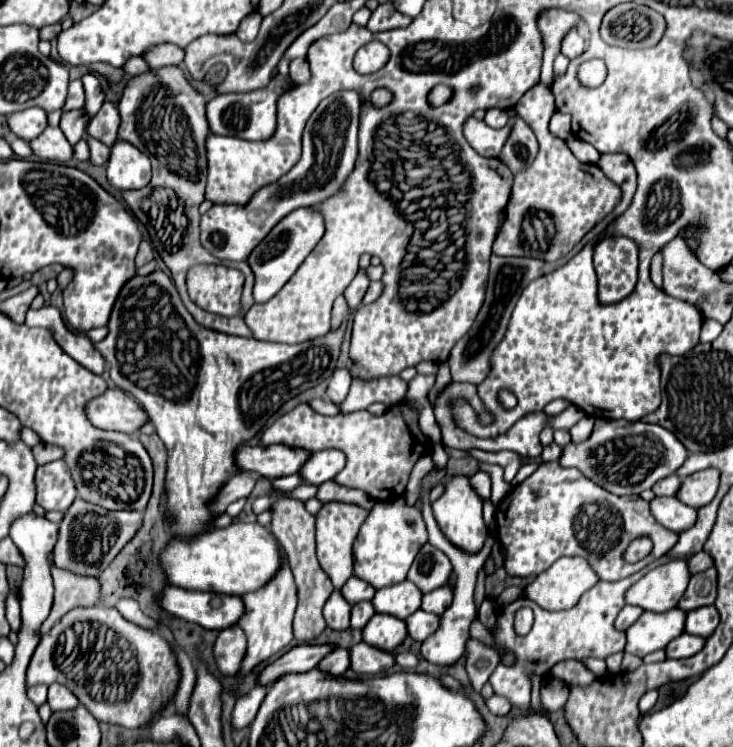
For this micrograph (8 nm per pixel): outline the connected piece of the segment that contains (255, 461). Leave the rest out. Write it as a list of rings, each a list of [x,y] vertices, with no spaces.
[[[258,445],[258,447],[240,447],[236,453],[236,463],[244,471],[252,471],[256,475],[278,479],[286,475],[294,475],[304,467],[312,453],[300,447],[286,447],[286,445]]]

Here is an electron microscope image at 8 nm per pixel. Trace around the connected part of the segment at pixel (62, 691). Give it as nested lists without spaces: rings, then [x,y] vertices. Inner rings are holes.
[[[52,683],[48,689],[48,705],[56,713],[56,711],[64,711],[64,709],[76,709],[78,699],[64,685]]]

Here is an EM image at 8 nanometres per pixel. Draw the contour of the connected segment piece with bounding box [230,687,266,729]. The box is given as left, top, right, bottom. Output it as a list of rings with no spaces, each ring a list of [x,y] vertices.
[[[256,687],[250,693],[236,699],[236,705],[234,705],[234,711],[232,711],[232,721],[230,721],[234,729],[244,729],[252,723],[264,695],[266,695],[266,687]]]

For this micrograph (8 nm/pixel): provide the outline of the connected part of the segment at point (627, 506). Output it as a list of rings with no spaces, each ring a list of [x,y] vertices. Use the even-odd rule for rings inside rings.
[[[558,461],[540,463],[540,467],[524,483],[516,485],[510,491],[506,509],[498,511],[498,517],[504,519],[504,521],[500,521],[500,527],[498,527],[498,541],[500,541],[500,547],[504,549],[504,569],[512,577],[530,577],[530,575],[540,575],[556,559],[560,559],[564,555],[576,555],[576,557],[584,557],[602,581],[624,579],[624,577],[640,571],[654,559],[662,557],[678,541],[678,533],[664,529],[652,517],[648,505],[650,503],[644,501],[640,495],[616,497],[616,495],[608,493],[606,489],[602,489],[600,485],[596,485],[594,481],[590,481],[588,477],[584,477],[578,469],[562,467]],[[638,535],[648,535],[654,543],[654,549],[646,559],[642,559],[638,563],[624,563],[622,551],[626,549],[628,541],[632,541]]]

